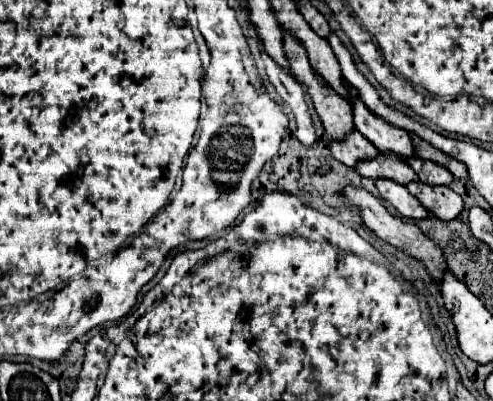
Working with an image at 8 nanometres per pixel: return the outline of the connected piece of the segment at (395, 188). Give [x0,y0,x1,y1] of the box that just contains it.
[376,182,432,218]

